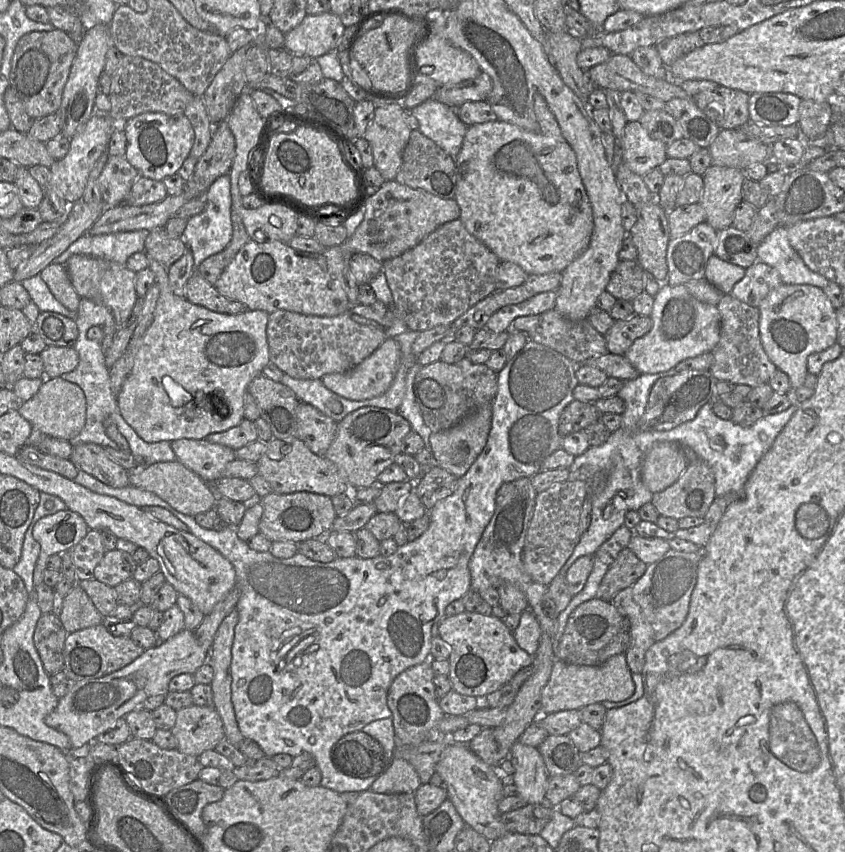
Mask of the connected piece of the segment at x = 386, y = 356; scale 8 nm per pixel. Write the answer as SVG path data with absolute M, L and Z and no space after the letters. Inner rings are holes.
M392 337L384 342L366 359L344 373L327 374L321 377L323 384L332 392L350 400L365 400L385 393L392 384L401 362L399 343Z

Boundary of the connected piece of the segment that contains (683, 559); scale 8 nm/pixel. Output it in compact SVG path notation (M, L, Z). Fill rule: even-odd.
M670 549L658 561L649 564L645 573L633 585L621 590L612 604L630 621L630 642L626 660L632 673L641 673L646 651L656 642L665 639L684 622L691 593L697 581L697 568L702 558L702 549L683 552Z

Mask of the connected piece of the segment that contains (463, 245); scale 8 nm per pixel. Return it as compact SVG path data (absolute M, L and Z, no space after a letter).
M460 218L441 225L435 231L433 231L427 237L425 237L418 245L404 252L400 256L382 262L383 272L386 276L387 284L391 290L394 299L394 307L397 313L404 320L408 328L417 332L423 332L425 330L429 330L439 325L451 325L459 316L465 313L469 308L474 306L476 303L478 303L485 297L494 293L496 291L496 274L500 263L501 261L494 252L492 252L484 243L479 241L466 230Z

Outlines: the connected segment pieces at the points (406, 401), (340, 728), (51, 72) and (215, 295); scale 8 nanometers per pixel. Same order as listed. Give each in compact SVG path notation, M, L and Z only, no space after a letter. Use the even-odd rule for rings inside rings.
M417 361L409 369L406 379L406 392L398 411L406 420L409 421L412 431L415 431L422 437L425 447L431 452L429 439L432 432L423 420L414 394L414 382L422 367L423 366L421 366Z
M528 338L525 346L513 358L509 359L504 368L497 373L498 390L492 405L491 430L484 449L466 474L458 479L457 488L453 494L438 501L429 511L430 524L428 529L419 538L411 542L407 542L403 546L398 546L396 552L389 556L379 555L374 558L360 558L357 556L349 558L337 557L335 560L326 563L311 560L300 552L297 552L290 558L278 558L273 556L269 551L259 552L250 548L248 542L241 540L238 537L236 528L226 527L222 531L215 531L213 529L201 527L195 521L193 516L185 515L177 511L163 499L150 491L132 486L113 488L83 470L78 471L74 481L93 492L115 497L118 500L137 507L159 506L168 510L188 527L188 531L190 533L215 548L233 565L237 576L239 599L236 604L238 623L235 627L234 641L232 645L231 697L238 727L242 735L244 738L255 741L264 751L265 756L268 757L274 757L280 753L289 754L292 757L296 757L302 753L310 753L315 759L316 766L320 769L321 785L323 787L325 785L333 787L333 790L338 793L352 791L364 792L371 788L371 785L378 777L357 779L354 781L355 783L349 786L347 786L348 783L344 785L336 782L334 783L334 781L333 783L330 783L331 761L329 760L331 757L331 749L336 742L346 734L360 731L367 724L375 720L392 718L392 712L387 705L387 695L393 680L404 670L430 659L431 640L432 637L437 636L438 625L446 617L445 610L447 605L454 600L461 599L462 596L471 589L469 561L486 526L495 512L497 491L504 483L513 482L520 478L531 478L541 471L545 460L552 453L562 448L563 437L559 432L559 421L565 407L574 400L573 391L579 384L576 377L576 366L577 364L575 362L563 356L559 352Z
M32 31L17 42L11 61L9 88L22 102L30 118L38 119L58 111L78 44L65 31Z
M197 270L187 281L186 299L216 313L236 315L248 310L243 303L221 295Z

